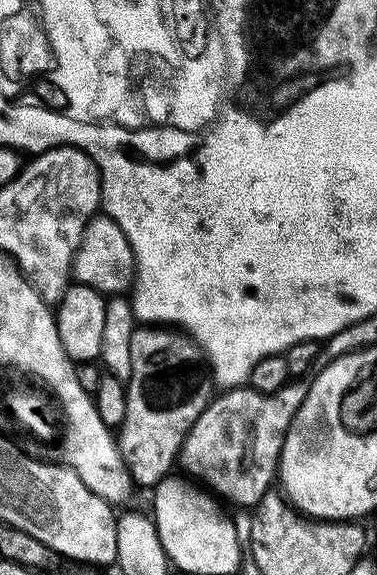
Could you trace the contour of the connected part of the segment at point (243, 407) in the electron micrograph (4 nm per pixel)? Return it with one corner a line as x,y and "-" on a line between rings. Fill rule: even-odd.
292,380
272,394
262,394
250,388
227,388
216,393
201,412
201,416
197,416
193,428
189,428
183,446
179,450
177,462
180,467
183,465
182,473
190,476
196,483
202,484
224,503
232,502
235,508
256,506
276,481
279,453
285,444
285,436
295,418
295,413
305,400
307,388
306,381

